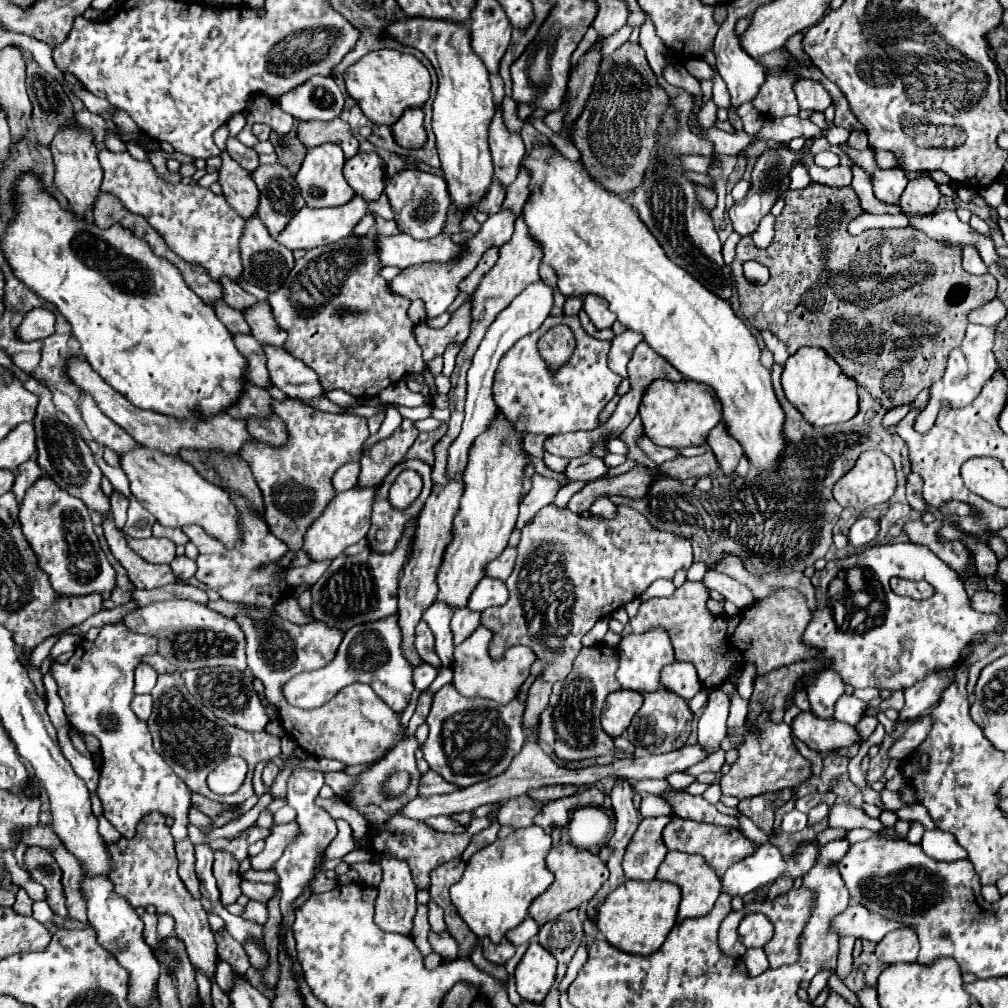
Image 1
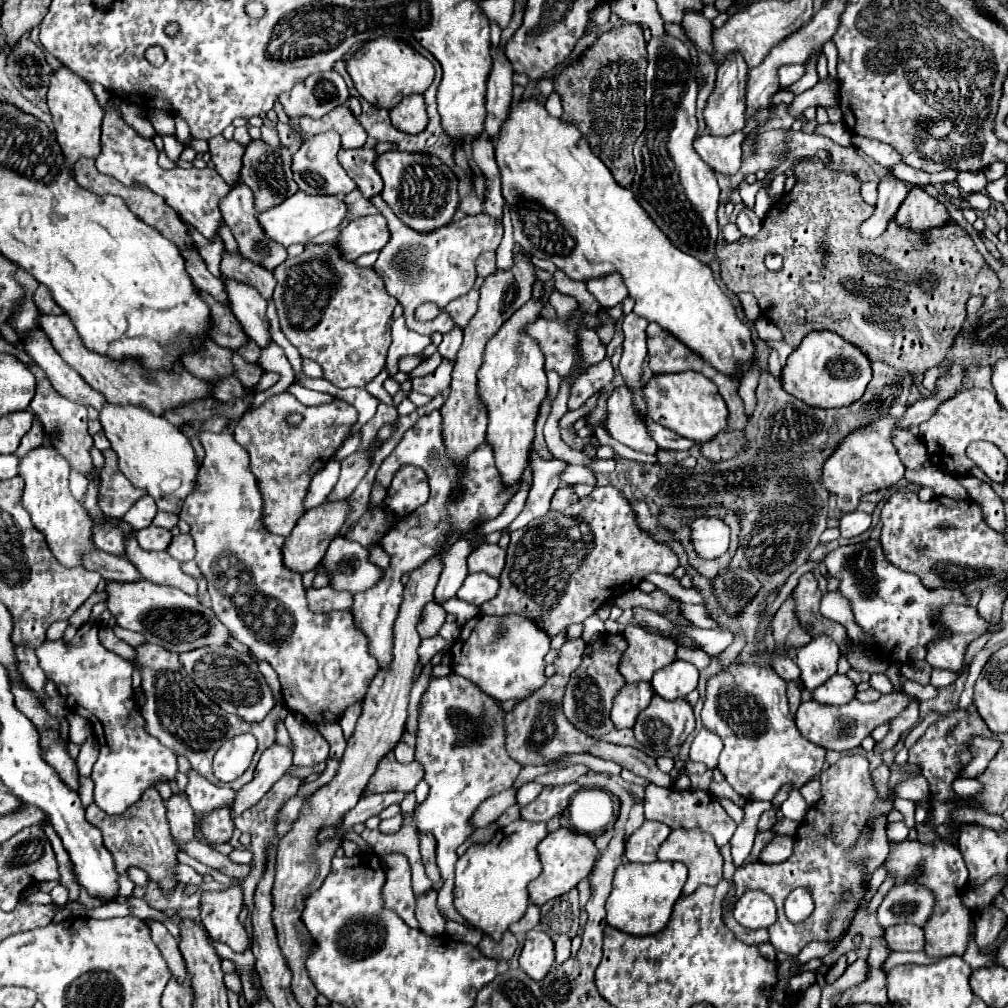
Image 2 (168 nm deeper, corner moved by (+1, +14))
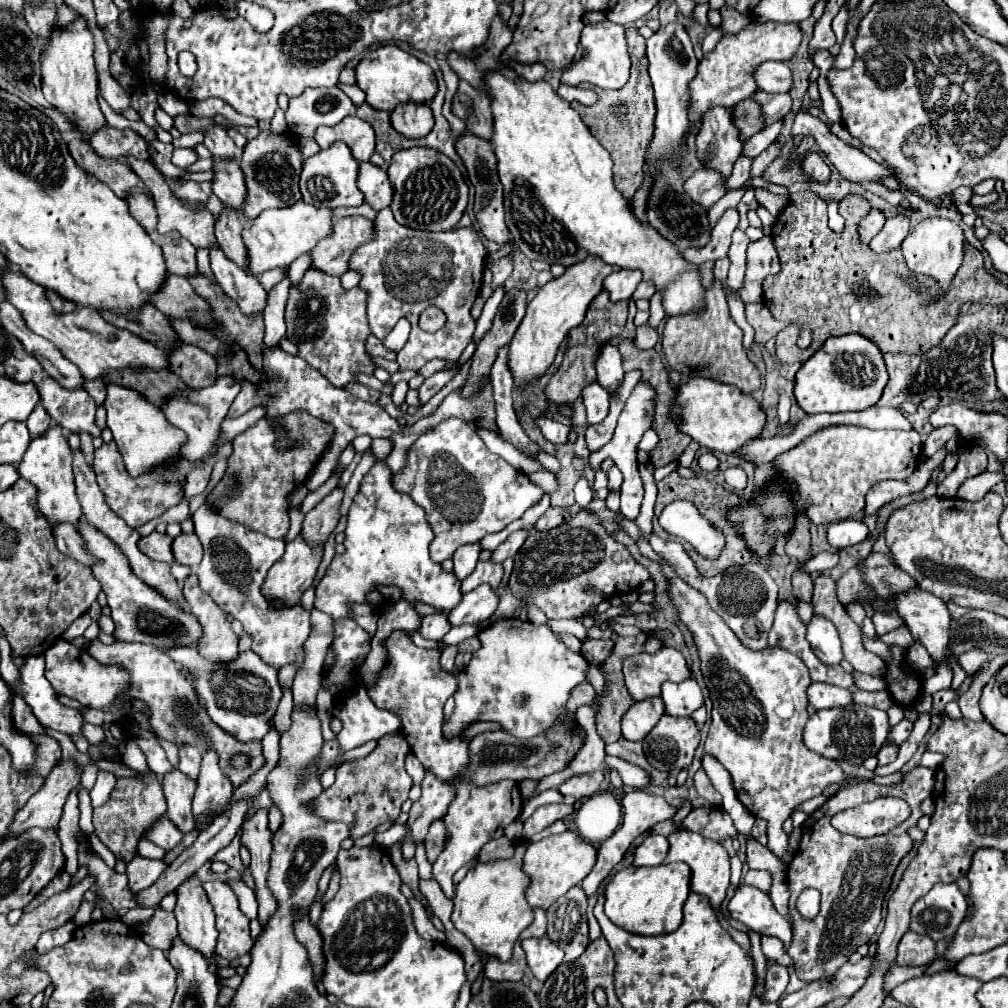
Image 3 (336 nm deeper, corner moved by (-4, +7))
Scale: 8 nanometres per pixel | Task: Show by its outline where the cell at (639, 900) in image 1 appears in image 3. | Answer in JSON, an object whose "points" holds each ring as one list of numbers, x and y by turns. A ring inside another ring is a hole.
{"points":[[669,863,659,867,629,867,615,875,605,891,605,915,621,929,635,935,673,933,683,921,683,903,689,895,689,865]]}

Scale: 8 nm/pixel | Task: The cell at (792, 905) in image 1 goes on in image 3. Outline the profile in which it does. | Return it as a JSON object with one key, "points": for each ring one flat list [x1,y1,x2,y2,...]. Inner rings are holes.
{"points":[[915,767,907,771,903,775,903,781,897,785,877,785,873,781,851,783,855,775,847,775,847,779,841,783,841,789,823,807,819,807,813,815,809,815,809,819,803,823,801,827,803,839,799,851,795,853,793,861,787,865,791,867,787,871,787,885,791,893,789,915,791,915,791,931,793,931,793,939,787,953,793,959,799,979,809,983,815,979,829,979,843,963,847,963,849,955,857,951,857,947,865,945,875,933,877,925,881,923,881,905,891,885,891,877,899,861,913,845,913,841,907,835,907,829,913,827,921,817,919,805,933,791,933,777,935,777,935,769,927,769,927,767],[889,795,901,797,911,805,909,819,903,821,899,827,891,829,889,833,871,839,861,839,855,835,839,833,831,825,831,817,835,813],[807,887,821,889,821,911,813,921,805,921,795,909,797,895]]}

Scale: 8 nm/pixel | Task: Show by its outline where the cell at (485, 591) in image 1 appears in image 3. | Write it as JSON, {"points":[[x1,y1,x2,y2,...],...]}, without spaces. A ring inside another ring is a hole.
{"points":[[479,585,473,591,465,593,459,605,449,613,451,625,477,623,489,619,499,605,499,595,489,585]]}

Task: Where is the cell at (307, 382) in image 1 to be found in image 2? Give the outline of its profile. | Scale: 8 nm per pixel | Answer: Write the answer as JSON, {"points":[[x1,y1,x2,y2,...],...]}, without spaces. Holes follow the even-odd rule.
{"points":[[224,274,220,276,224,280,230,308,234,310,234,316,242,322,242,328,246,334,256,340,260,348,264,348,272,338,270,338,270,324,266,318,266,298,254,290,254,286,246,286,238,280,230,280]]}

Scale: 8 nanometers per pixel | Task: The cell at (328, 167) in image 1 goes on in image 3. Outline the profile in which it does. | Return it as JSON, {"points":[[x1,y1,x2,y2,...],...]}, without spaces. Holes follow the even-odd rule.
{"points":[[335,141,331,147,321,149,317,155,303,161,303,173,301,173,301,193,303,201,315,205,315,207,353,207,363,203,363,193,357,189,357,167,359,163,353,159,349,147,343,141]]}

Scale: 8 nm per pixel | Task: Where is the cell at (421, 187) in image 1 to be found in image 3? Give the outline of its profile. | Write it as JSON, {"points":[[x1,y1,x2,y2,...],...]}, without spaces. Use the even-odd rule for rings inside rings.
{"points":[[425,147,405,149,393,155,387,173,393,185,393,201,389,209,397,223,421,231,449,231,463,217,469,189,461,171,447,155]]}

